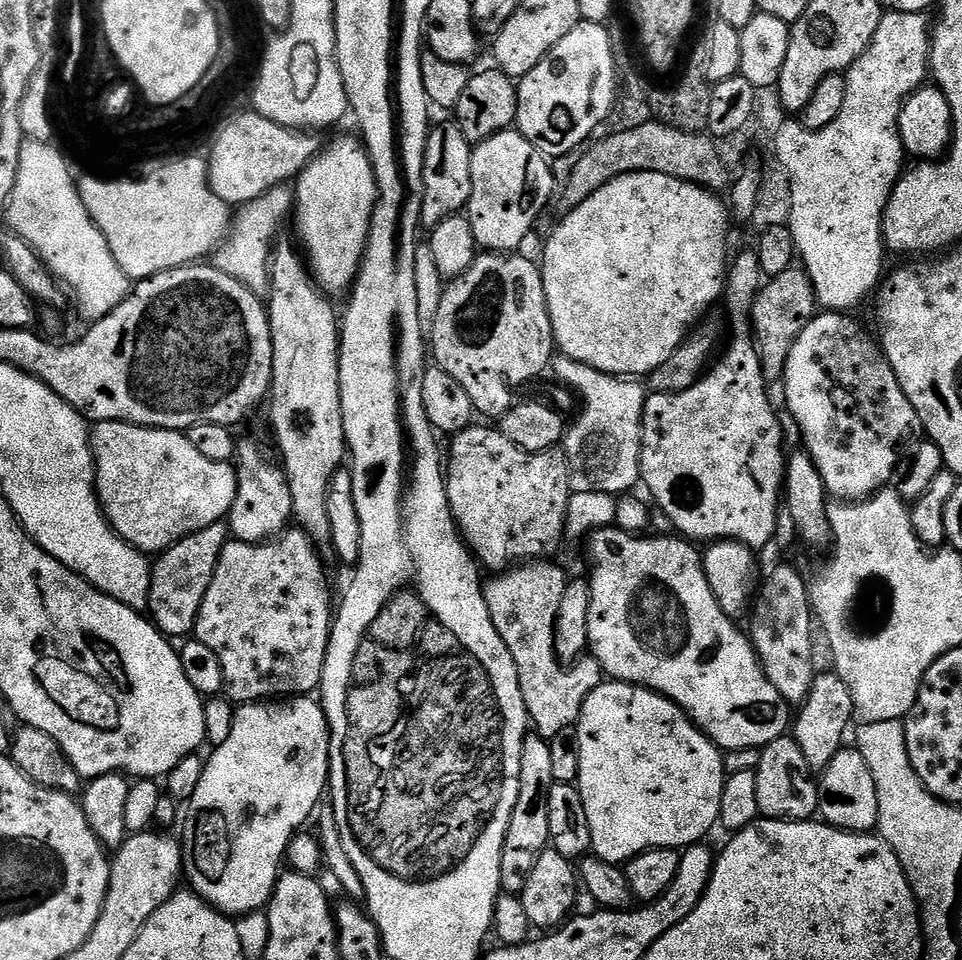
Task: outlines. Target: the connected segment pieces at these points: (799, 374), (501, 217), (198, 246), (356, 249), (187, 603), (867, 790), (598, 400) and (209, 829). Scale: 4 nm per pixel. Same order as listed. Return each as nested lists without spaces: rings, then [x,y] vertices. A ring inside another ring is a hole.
[[[827,310],[821,311],[819,314],[813,316],[812,320],[805,326],[801,332],[798,334],[798,338],[792,344],[792,348],[788,352],[788,357],[784,362],[784,374],[782,377],[782,385],[784,384],[784,400],[788,403],[788,412],[792,415],[792,420],[794,423],[800,427],[800,436],[804,439],[804,444],[802,444],[803,451],[807,452],[810,459],[814,466],[818,468],[818,474],[822,476],[822,482],[824,483],[824,491],[827,493],[829,497],[835,498],[837,501],[840,502],[855,502],[857,500],[866,500],[869,496],[873,495],[874,493],[878,492],[885,484],[883,484],[884,480],[888,480],[892,476],[892,471],[896,468],[896,447],[899,446],[900,443],[903,442],[904,439],[907,438],[908,435],[912,432],[912,427],[915,429],[917,427],[918,421],[916,418],[916,411],[914,410],[914,406],[910,406],[910,398],[906,398],[906,394],[902,390],[902,386],[898,382],[898,378],[894,374],[894,370],[890,366],[890,362],[886,357],[884,357],[884,350],[880,347],[879,343],[875,339],[872,340],[870,337],[864,333],[864,328],[862,325],[859,324],[856,320],[851,320],[851,315],[842,313],[842,312],[829,312]]]
[[[518,130],[499,132],[490,138],[481,140],[472,149],[472,161],[470,162],[470,174],[472,175],[472,189],[468,199],[466,215],[470,224],[470,230],[481,249],[492,254],[512,254],[516,248],[532,230],[532,223],[536,220],[536,195],[540,192],[544,180],[552,176],[548,169],[549,161],[544,153],[530,143]]]
[[[203,155],[168,160],[141,180],[99,180],[96,176],[88,176],[79,181],[78,191],[89,218],[106,238],[110,254],[114,254],[114,262],[118,262],[132,282],[203,261],[207,252],[208,255],[215,253],[220,247],[230,226],[229,205],[224,204],[208,184],[208,162]]]
[[[355,135],[352,136],[340,136],[329,144],[327,141],[294,181],[297,236],[295,239],[306,257],[306,264],[313,281],[328,294],[340,292],[343,288],[344,291],[351,289],[356,276],[360,273],[364,247],[368,244],[368,226],[372,208],[376,204],[376,179],[372,163],[363,143]]]
[[[217,522],[184,536],[151,561],[146,612],[158,631],[169,638],[184,638],[195,629],[202,598],[206,598],[210,578],[214,578],[218,558],[229,539],[227,523]]]
[[[845,746],[834,754],[834,758],[819,773],[819,815],[823,823],[840,828],[844,832],[872,832],[878,822],[878,790],[866,758],[855,747]]]
[[[560,354],[553,359],[551,371],[564,384],[569,384],[584,399],[584,409],[576,421],[567,425],[562,441],[564,459],[568,462],[568,483],[572,492],[611,492],[628,494],[635,484],[641,483],[640,475],[640,430],[644,423],[646,391],[639,379],[611,376],[594,370],[582,362]]]
[[[301,694],[291,698],[276,698],[271,702],[257,702],[254,704],[241,704],[234,714],[234,726],[230,729],[230,736],[226,742],[215,745],[211,749],[212,757],[207,757],[204,772],[192,791],[192,797],[186,802],[182,812],[182,824],[184,820],[184,833],[179,833],[180,851],[182,853],[182,876],[187,887],[196,892],[212,905],[217,912],[225,916],[239,918],[249,912],[259,912],[272,899],[272,892],[276,888],[276,881],[282,872],[282,861],[288,851],[288,843],[293,836],[305,827],[308,815],[316,808],[320,795],[325,795],[328,783],[328,720],[324,716],[324,709],[319,699],[308,694]]]

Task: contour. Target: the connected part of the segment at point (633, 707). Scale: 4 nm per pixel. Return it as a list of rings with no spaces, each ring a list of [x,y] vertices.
[[[601,682],[588,695],[580,711],[580,718],[574,725],[578,742],[578,774],[576,787],[580,789],[582,806],[586,810],[586,822],[590,822],[591,851],[599,860],[605,860],[617,866],[623,866],[633,860],[640,852],[649,852],[652,848],[674,848],[683,850],[691,844],[701,843],[704,835],[713,827],[717,827],[722,806],[722,790],[726,773],[724,770],[724,752],[717,748],[701,728],[689,720],[688,715],[673,700],[668,700],[661,692],[653,692],[650,688],[641,688],[639,684],[622,684],[619,682]]]

